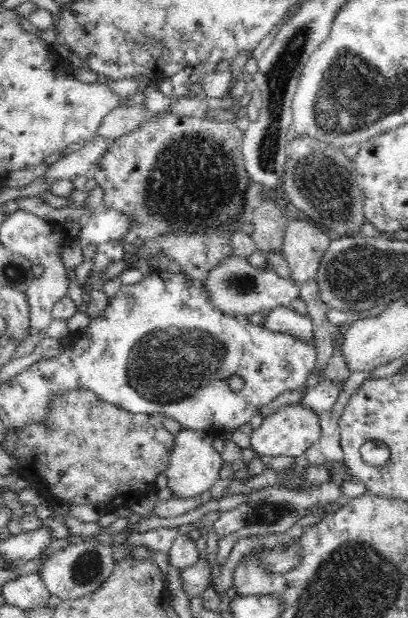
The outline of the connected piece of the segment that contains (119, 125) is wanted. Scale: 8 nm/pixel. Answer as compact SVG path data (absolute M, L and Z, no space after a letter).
M141 104L119 105L109 112L97 128L97 136L119 138L135 130L147 118L147 108Z

